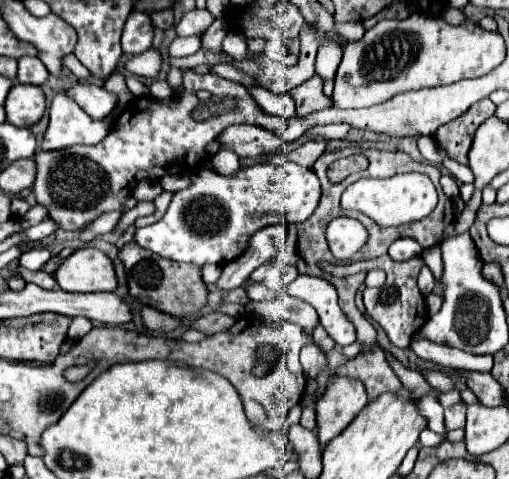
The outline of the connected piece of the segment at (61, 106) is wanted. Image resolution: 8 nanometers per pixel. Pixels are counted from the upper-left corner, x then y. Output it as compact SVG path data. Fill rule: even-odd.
M56 94L50 106L50 124L42 138L42 150L60 150L72 144L98 144L110 130L114 112L104 120L92 120L76 102Z

